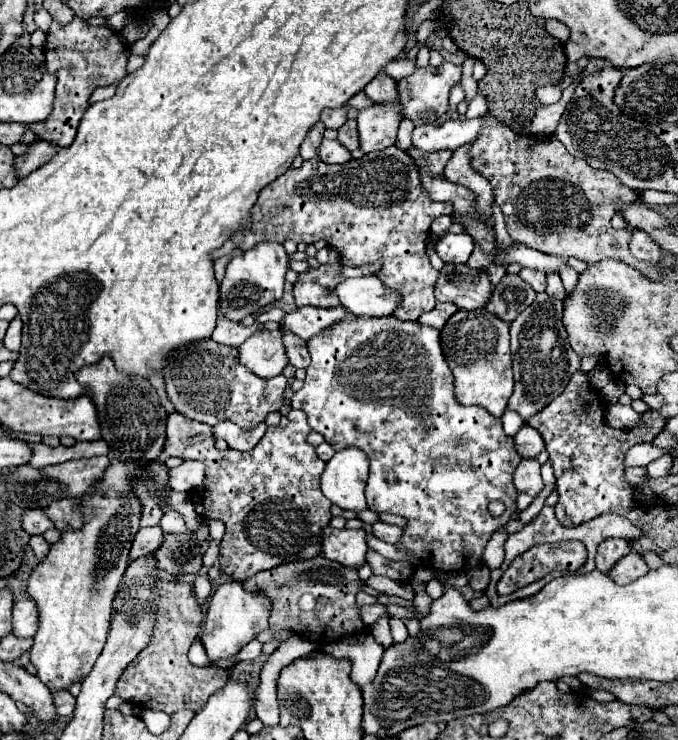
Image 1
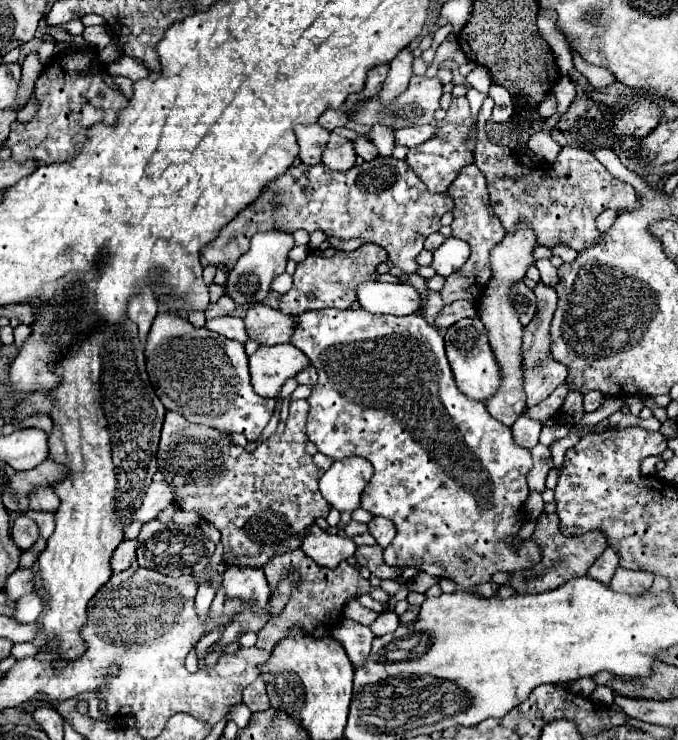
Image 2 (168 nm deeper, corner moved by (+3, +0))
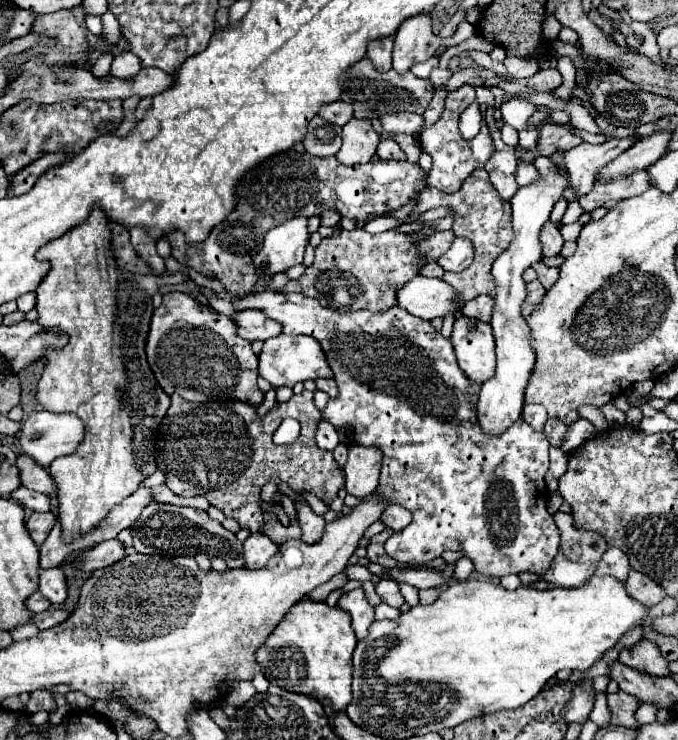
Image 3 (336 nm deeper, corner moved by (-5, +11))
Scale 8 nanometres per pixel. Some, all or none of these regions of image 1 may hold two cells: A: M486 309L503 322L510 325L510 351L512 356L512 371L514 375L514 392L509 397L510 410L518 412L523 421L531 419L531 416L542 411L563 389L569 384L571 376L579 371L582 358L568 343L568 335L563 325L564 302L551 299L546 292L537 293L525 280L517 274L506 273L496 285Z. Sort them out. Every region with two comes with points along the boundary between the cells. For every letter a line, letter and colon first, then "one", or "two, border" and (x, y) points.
A: two, border (538, 293), (532, 302), (509, 324)

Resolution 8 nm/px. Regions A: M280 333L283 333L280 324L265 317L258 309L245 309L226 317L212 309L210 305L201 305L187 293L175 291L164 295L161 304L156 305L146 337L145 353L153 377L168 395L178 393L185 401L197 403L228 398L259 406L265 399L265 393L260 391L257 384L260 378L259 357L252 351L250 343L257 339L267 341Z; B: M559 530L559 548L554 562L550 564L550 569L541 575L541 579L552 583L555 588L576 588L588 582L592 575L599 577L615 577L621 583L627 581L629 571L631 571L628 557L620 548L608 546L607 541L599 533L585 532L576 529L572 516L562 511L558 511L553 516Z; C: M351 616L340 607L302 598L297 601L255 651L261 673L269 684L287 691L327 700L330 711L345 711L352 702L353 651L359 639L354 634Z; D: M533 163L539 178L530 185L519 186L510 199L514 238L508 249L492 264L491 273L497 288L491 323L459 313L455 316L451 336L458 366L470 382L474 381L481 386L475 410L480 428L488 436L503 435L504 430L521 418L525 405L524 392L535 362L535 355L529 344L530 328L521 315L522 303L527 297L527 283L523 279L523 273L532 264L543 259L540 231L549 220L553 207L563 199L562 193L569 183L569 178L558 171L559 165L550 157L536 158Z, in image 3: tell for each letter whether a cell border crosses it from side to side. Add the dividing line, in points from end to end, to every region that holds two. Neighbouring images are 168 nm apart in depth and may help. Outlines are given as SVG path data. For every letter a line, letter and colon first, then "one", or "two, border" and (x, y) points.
A: two, border (231, 317), (231, 321), (235, 326), (235, 332), (250, 342)
B: two, border (608, 546), (595, 568), (595, 573)
C: one
D: two, border (490, 323), (494, 338), (496, 363), (493, 375), (480, 385)

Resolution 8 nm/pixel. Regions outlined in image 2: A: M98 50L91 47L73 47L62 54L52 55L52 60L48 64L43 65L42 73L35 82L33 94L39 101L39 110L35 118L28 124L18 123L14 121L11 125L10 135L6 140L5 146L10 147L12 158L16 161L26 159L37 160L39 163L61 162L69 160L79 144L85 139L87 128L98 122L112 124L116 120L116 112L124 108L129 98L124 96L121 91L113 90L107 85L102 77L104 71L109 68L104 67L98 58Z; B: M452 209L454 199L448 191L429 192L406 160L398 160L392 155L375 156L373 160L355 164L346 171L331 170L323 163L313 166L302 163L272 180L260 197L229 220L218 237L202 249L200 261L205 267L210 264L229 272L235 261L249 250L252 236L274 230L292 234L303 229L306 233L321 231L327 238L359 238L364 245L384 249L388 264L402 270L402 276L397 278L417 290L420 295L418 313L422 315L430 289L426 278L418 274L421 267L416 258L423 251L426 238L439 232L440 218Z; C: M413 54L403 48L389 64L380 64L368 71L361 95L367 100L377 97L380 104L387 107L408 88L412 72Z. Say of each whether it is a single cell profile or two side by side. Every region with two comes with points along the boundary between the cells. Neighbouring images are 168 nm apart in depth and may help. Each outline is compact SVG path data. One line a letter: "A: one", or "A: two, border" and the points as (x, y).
A: one
B: one
C: two, border (389, 64), (385, 80), (376, 94), (377, 96)

